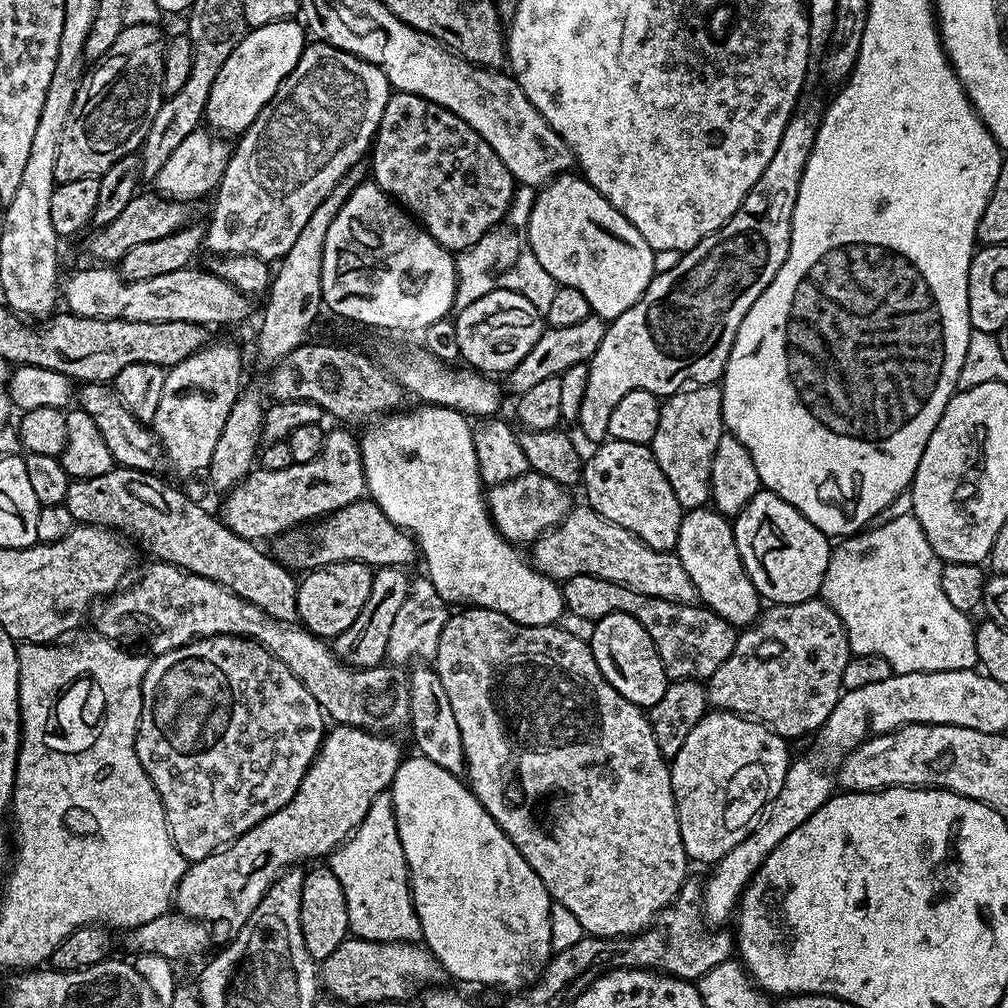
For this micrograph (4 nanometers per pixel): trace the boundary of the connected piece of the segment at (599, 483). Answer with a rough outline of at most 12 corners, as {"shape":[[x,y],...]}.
{"shape":[[651,447],[584,460],[587,507],[673,551],[685,509]]}

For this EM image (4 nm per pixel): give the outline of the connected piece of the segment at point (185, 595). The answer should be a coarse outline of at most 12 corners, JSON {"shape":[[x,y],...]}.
{"shape":[[173,564],[103,605],[105,641],[161,656],[245,636],[329,721],[409,727],[409,673],[351,668],[327,639]]}

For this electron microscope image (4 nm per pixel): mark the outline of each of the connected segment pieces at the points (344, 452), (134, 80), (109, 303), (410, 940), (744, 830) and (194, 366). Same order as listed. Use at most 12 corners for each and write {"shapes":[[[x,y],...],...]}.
{"shapes":[[[336,426],[310,462],[261,466],[223,497],[234,534],[271,541],[368,491]],[[125,26],[80,85],[57,184],[139,153],[165,100],[166,36]],[[108,266],[63,285],[74,316],[236,324],[253,301],[196,266],[125,280]],[[391,791],[327,857],[361,940],[418,944]],[[709,711],[670,760],[689,861],[760,825],[790,763],[759,720]],[[215,342],[167,369],[150,427],[178,475],[203,473],[244,360]]]}

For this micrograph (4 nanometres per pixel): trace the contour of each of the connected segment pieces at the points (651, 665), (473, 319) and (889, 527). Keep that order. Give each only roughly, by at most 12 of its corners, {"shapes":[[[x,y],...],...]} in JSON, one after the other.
{"shapes":[[[621,612],[596,621],[598,670],[626,702],[662,702],[670,681],[650,634]],[[491,292],[455,317],[460,360],[511,372],[534,346],[536,308]],[[905,514],[841,539],[819,595],[852,655],[975,669],[973,617]]]}

